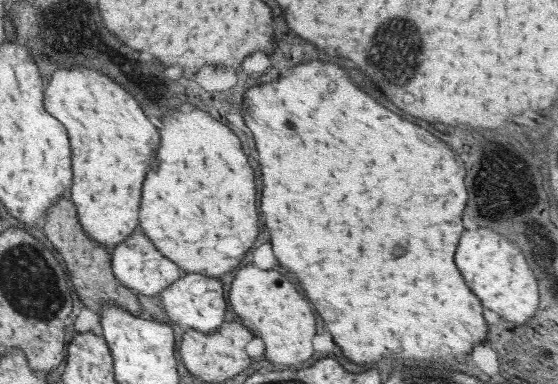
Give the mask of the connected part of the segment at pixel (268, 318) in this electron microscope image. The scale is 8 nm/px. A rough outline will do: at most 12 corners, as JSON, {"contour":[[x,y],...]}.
{"contour":[[249,264],[231,308],[279,366],[315,350],[309,302],[277,270]]}

